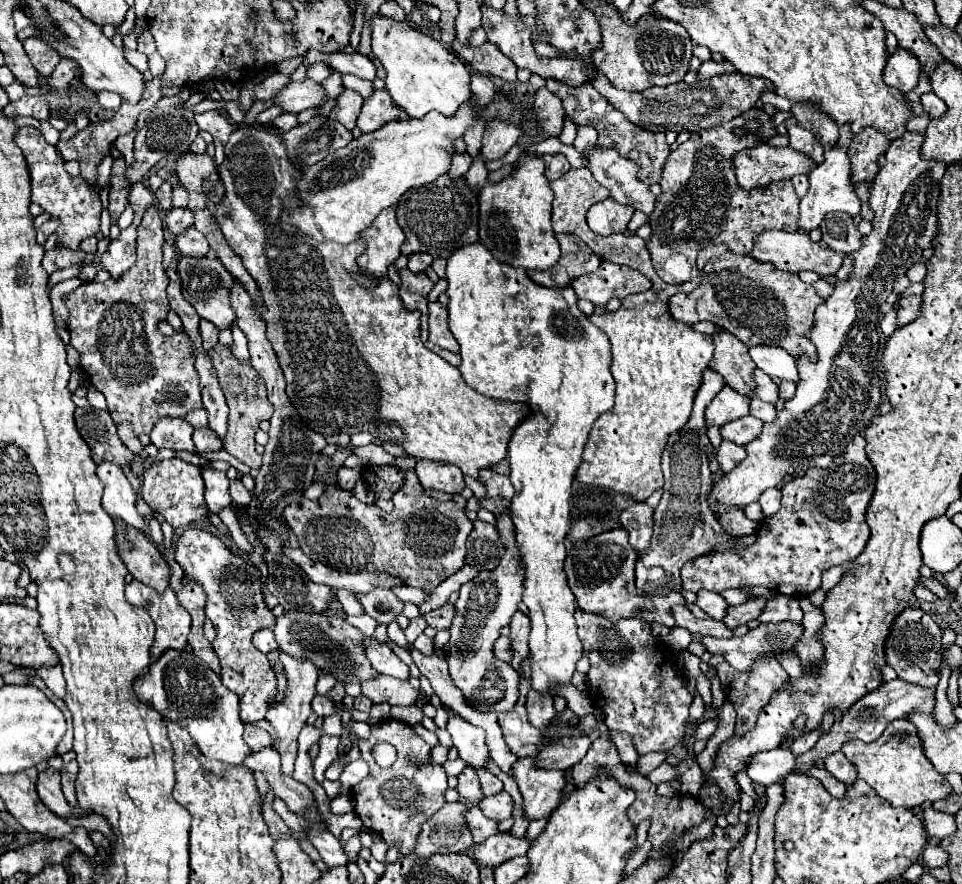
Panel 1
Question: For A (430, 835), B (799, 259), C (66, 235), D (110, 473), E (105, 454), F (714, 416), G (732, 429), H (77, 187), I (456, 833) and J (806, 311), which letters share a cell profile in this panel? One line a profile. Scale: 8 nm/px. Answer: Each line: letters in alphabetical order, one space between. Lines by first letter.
A I
B
C H
D
E
F
G
J

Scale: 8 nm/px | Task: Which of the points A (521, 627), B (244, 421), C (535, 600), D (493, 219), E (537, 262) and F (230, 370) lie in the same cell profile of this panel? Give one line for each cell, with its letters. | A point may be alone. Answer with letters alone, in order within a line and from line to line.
A
B F
C
D E

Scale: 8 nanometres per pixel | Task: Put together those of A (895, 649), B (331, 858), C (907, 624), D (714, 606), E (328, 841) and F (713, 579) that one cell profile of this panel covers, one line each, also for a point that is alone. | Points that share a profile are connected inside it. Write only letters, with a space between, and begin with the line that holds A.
A C
B E
D
F

